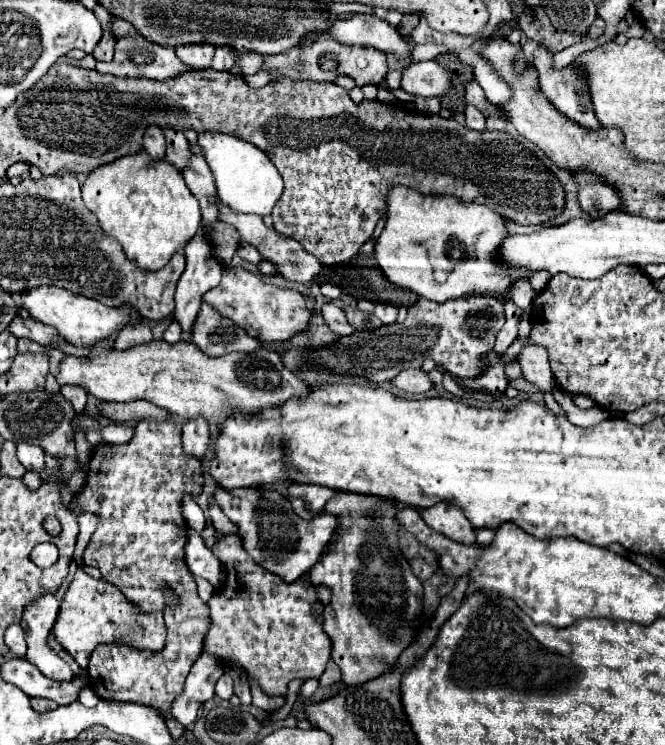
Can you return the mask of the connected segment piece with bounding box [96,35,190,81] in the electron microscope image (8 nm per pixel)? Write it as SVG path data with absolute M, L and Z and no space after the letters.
M140 35L118 37L114 59L110 63L96 63L96 71L102 75L142 77L156 81L166 81L186 69L190 67L176 57L174 49L160 47Z

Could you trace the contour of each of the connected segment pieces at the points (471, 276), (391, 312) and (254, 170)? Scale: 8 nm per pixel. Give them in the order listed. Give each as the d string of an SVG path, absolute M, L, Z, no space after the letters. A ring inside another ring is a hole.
M408 187L390 189L388 213L382 235L376 239L374 257L384 275L398 287L412 289L414 293L442 303L448 299L458 299L464 295L504 295L506 289L520 277L530 277L530 273L502 273L496 269L496 249L502 239L508 237L504 229L504 217L478 203L462 203L450 195L422 195ZM458 249L460 257L454 257L452 251Z
M376 303L374 315L376 315L382 323L394 323L394 321L396 321L396 315L398 315L398 309L392 307L390 303Z
M218 133L198 135L198 145L204 149L204 157L214 173L220 201L236 213L256 213L260 217L270 215L274 203L280 199L284 183L272 161L256 149L252 143Z

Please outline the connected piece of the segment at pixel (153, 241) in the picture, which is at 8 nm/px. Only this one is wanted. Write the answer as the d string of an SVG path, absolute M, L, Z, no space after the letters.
M144 151L92 171L82 185L82 199L98 217L104 233L114 237L126 257L144 271L162 269L202 225L198 201L184 185L182 173L168 161L156 161Z

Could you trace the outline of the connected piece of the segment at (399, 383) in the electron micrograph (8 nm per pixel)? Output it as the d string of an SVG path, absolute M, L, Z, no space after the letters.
M406 369L392 379L392 385L402 393L420 395L432 387L432 381L428 379L428 375L422 369Z

